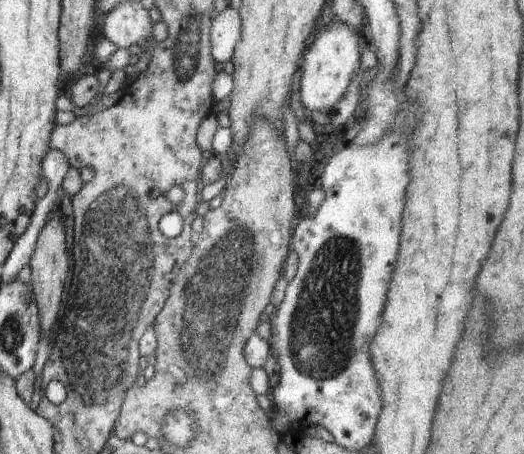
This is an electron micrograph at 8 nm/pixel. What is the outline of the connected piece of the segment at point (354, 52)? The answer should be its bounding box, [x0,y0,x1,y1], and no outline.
[300,20,360,113]

